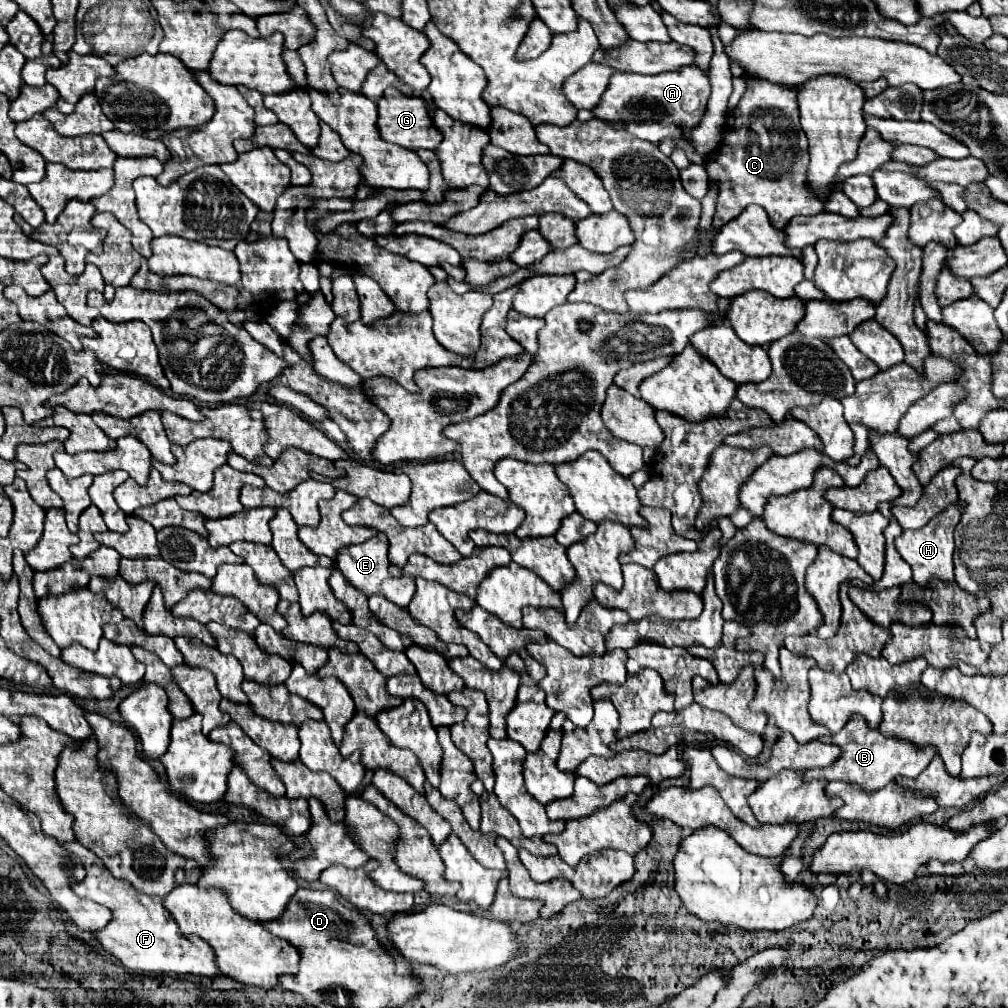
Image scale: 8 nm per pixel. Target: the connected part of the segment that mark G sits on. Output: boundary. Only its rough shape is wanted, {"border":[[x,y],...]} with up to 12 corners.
{"border":[[418,95],[378,99],[378,131],[406,149],[436,149],[442,135]]}

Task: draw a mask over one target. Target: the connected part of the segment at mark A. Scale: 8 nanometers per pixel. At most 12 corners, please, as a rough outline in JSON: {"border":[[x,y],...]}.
{"border":[[616,73],[594,117],[658,145],[698,125],[708,73]]}

